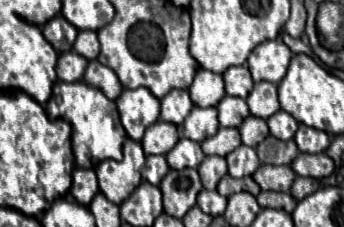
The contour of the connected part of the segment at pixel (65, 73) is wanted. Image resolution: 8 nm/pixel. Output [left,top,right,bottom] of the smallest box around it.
[56,51,88,83]

